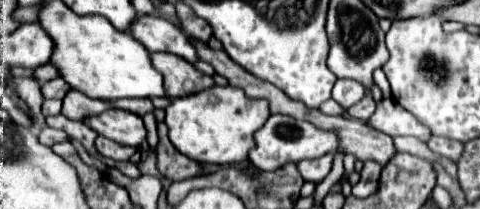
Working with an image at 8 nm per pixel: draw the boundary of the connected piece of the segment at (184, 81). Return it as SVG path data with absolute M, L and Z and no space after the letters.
M152 54L154 66L166 76L166 94L172 98L190 96L214 86L214 78L198 72L190 62L174 54Z

